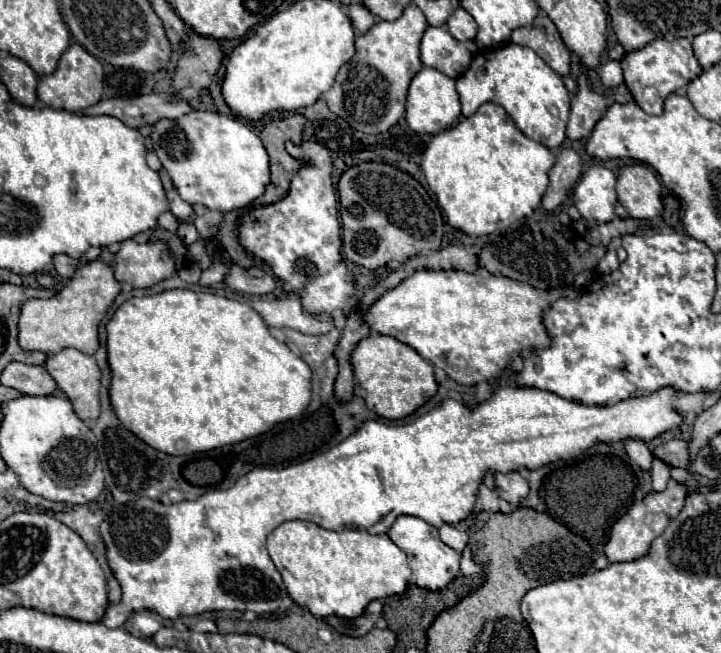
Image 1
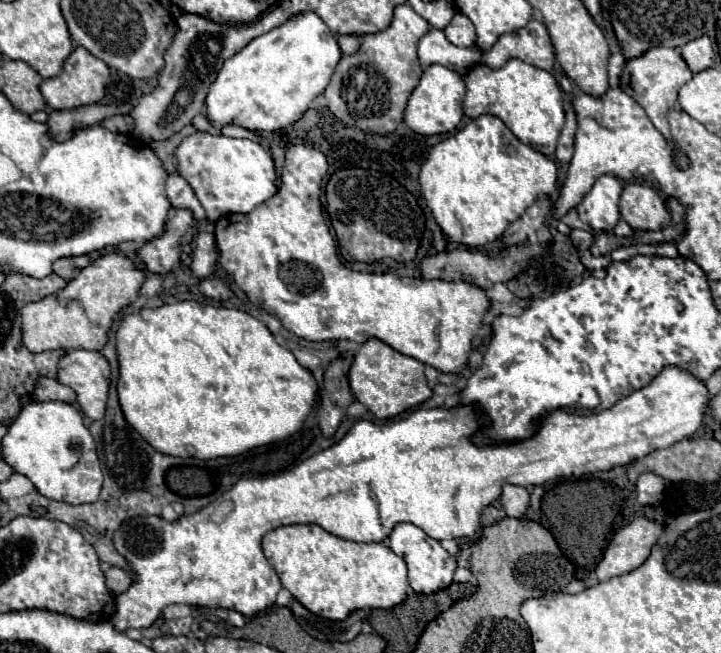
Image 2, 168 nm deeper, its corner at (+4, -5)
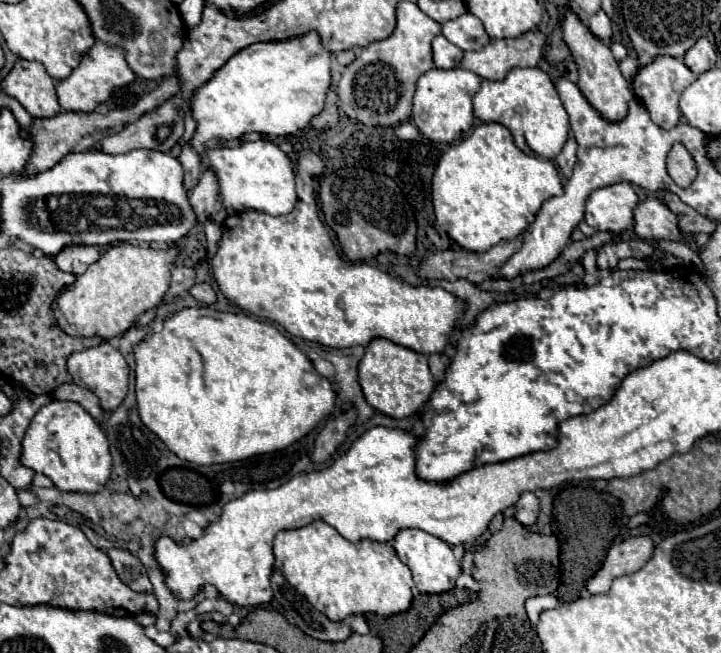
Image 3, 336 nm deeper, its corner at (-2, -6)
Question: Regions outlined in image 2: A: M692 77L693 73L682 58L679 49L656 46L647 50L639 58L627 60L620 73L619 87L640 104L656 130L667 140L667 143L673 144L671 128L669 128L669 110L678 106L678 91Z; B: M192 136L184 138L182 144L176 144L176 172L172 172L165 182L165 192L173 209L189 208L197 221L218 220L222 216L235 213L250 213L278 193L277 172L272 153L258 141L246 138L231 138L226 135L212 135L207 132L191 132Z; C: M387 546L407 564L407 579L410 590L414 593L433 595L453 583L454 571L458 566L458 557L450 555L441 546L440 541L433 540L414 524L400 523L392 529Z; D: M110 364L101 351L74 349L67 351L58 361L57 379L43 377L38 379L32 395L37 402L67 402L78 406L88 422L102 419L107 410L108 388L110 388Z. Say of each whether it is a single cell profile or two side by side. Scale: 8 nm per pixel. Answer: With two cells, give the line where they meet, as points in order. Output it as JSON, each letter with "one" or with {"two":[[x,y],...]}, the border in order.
{"A":"one","B":{"two":[[176,171],[189,184],[209,220]]},"C":"one","D":{"two":[[57,380],[67,385],[75,393],[77,405]]}}

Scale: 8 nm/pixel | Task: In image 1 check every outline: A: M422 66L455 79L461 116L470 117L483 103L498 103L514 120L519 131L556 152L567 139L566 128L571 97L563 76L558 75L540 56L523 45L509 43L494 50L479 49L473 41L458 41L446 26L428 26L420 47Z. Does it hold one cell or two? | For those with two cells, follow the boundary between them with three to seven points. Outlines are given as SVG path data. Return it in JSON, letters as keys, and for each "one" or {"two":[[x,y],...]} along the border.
{"A":{"two":[[480,49],[472,57],[468,68],[455,80]]}}

